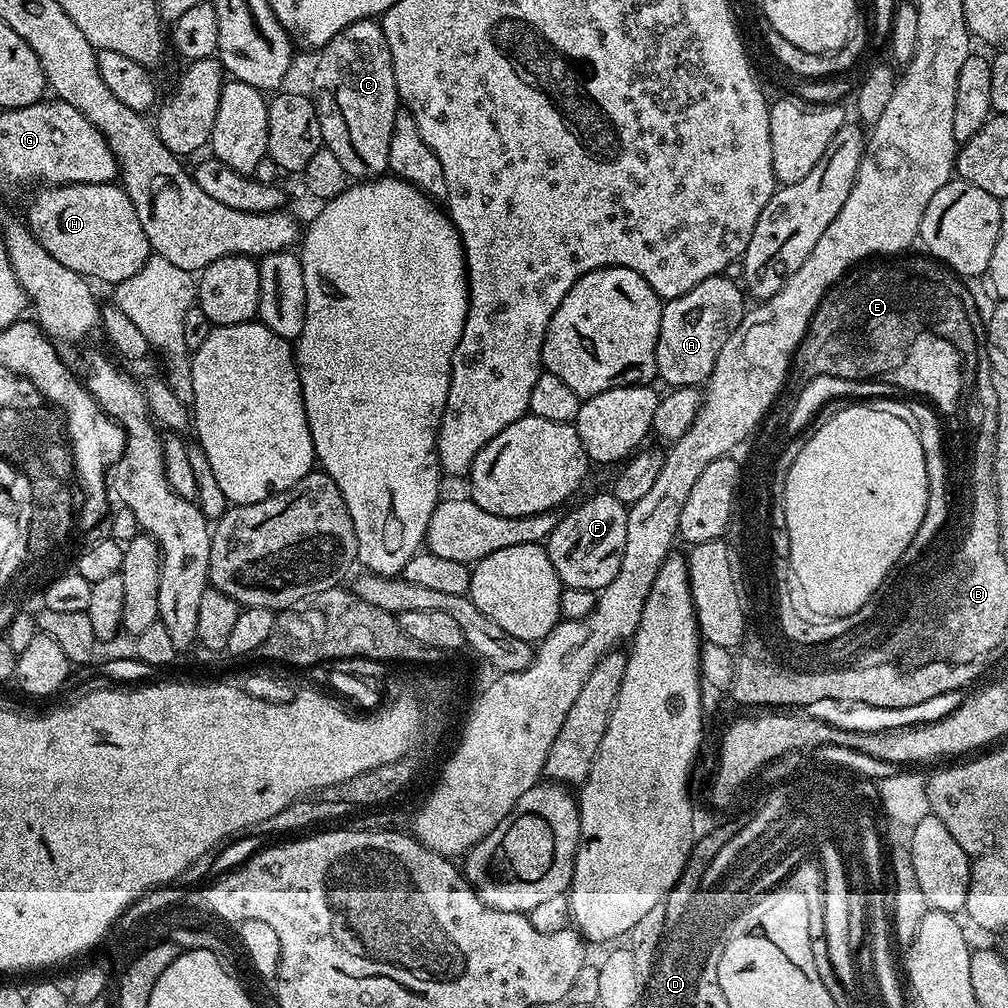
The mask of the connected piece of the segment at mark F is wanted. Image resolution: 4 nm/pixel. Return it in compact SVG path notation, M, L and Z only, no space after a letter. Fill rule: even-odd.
M604 490L582 501L569 516L561 515L557 519L556 529L548 536L546 547L550 562L560 575L561 585L596 592L614 582L626 550L627 517L626 505L611 491Z

